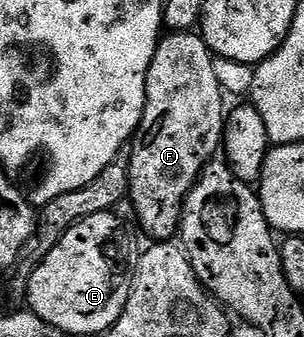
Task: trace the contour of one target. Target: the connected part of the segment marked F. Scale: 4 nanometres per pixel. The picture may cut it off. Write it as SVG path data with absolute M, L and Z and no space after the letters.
M167 33L160 38L159 47L149 65L143 119L129 147L129 203L135 206L139 227L151 241L171 241L180 234L183 203L199 182L199 174L220 154L223 146L225 92L219 88L215 61L216 56L211 54L202 34Z

